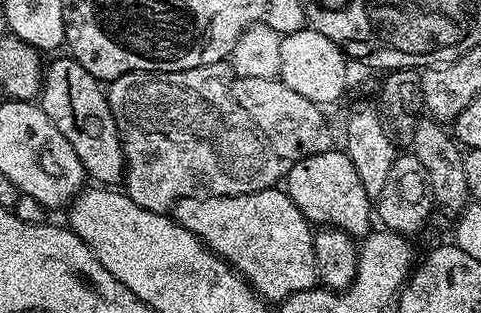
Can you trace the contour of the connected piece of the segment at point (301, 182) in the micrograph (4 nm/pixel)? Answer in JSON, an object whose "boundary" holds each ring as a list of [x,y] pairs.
{"boundary":[[[334,148],[318,154],[306,154],[290,166],[293,167],[290,170],[288,167],[283,178],[283,189],[310,224],[321,228],[334,226],[354,236],[370,233],[375,222],[375,206],[363,189],[359,172],[355,172],[355,164],[351,164],[344,149]]]}

